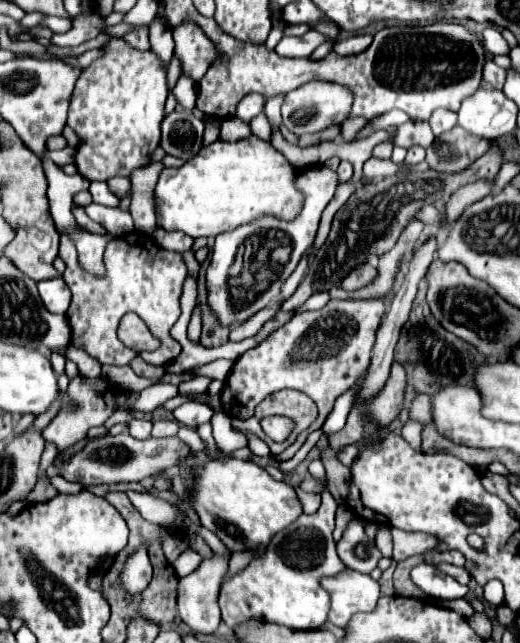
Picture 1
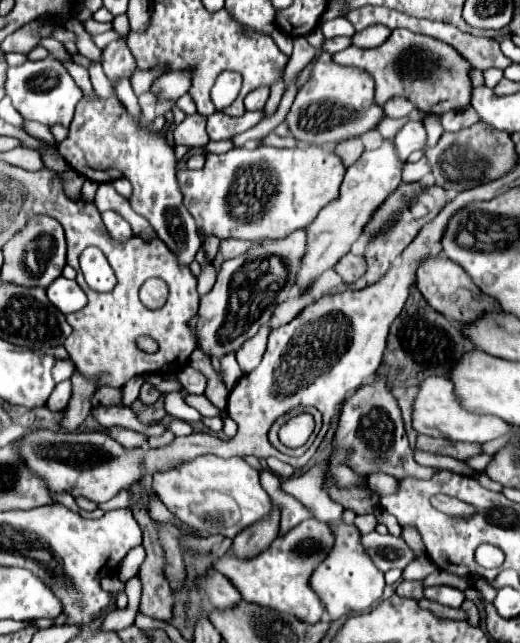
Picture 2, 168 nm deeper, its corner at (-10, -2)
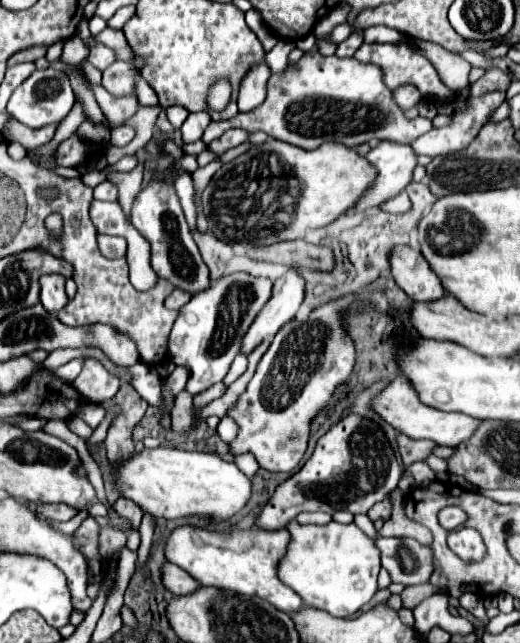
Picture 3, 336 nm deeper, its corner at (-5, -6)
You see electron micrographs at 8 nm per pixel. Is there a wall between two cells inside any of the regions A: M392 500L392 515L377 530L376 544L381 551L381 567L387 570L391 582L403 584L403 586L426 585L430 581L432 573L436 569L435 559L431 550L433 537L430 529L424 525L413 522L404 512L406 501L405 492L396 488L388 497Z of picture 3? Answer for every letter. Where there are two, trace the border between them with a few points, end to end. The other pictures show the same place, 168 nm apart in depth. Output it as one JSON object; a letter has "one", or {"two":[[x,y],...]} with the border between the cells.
{"A":{"two":[[377,537],[412,537],[430,547]]}}

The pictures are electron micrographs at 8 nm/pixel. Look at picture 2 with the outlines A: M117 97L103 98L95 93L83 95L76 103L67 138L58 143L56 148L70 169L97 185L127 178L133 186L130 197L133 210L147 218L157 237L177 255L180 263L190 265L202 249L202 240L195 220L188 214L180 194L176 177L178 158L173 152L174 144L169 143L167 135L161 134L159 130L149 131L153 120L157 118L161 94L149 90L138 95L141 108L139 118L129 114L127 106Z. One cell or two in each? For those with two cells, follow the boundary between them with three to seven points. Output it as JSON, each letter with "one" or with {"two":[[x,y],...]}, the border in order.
{"A":"one"}

